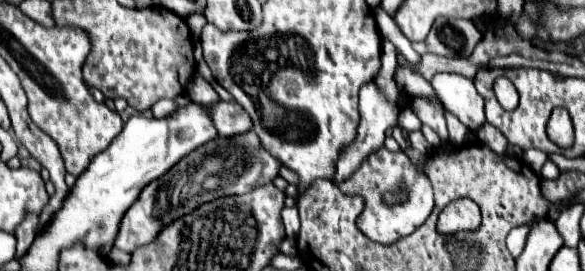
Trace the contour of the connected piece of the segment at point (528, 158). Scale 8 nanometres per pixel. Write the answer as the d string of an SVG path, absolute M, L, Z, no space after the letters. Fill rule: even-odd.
M529 149L523 154L524 163L537 174L540 174L541 168L544 163L548 160L548 155L542 151Z

